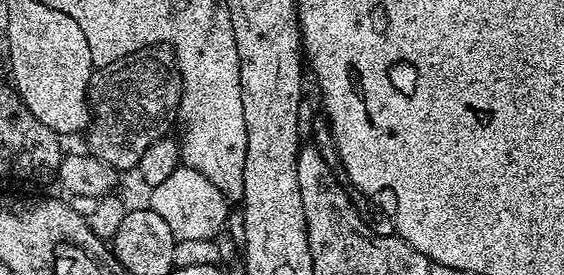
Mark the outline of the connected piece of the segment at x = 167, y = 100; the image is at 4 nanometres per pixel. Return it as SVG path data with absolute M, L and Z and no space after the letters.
M166 46L146 48L145 53L127 55L116 63L95 67L87 89L87 105L90 107L90 122L85 128L86 150L105 165L114 167L116 172L135 169L142 154L151 143L164 134L167 122L178 112L179 99L183 95L183 79L175 62L174 51Z

